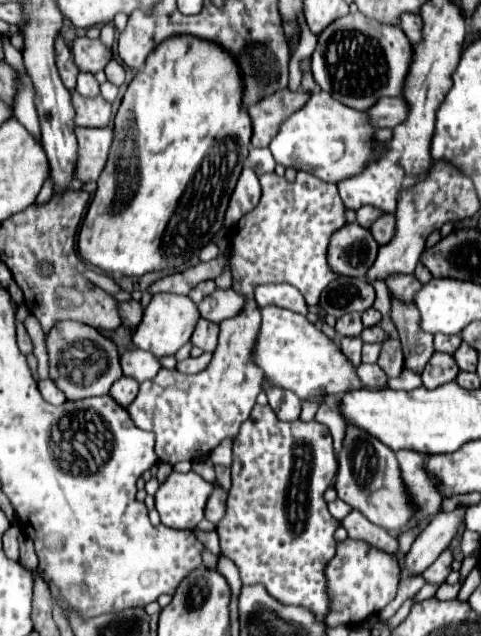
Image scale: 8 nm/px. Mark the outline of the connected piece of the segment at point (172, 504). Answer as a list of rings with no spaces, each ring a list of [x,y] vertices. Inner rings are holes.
[[[195,471],[171,473],[155,493],[161,523],[175,529],[195,529],[211,493],[213,483],[207,483]]]

